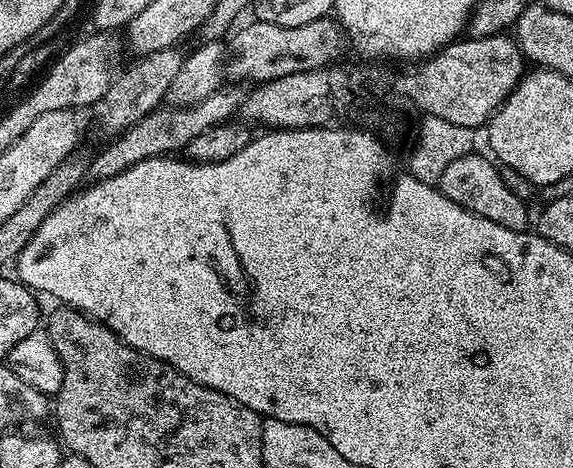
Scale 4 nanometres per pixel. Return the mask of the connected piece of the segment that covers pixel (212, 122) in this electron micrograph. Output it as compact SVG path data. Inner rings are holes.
M224 85L211 97L192 107L178 108L173 105L164 105L156 108L136 122L134 126L130 126L121 135L113 138L100 153L94 153L91 156L89 167L86 170L87 180L102 182L108 177L118 176L124 169L142 160L159 158L185 150L187 143L192 141L197 134L231 120L239 112L245 96L245 92L239 86Z

